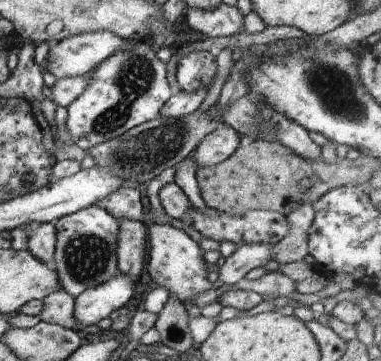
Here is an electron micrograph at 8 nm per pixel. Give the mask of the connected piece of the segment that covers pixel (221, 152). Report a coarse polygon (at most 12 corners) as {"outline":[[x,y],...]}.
{"outline":[[233,127],[203,134],[193,161],[198,167],[217,165],[243,142]]}

